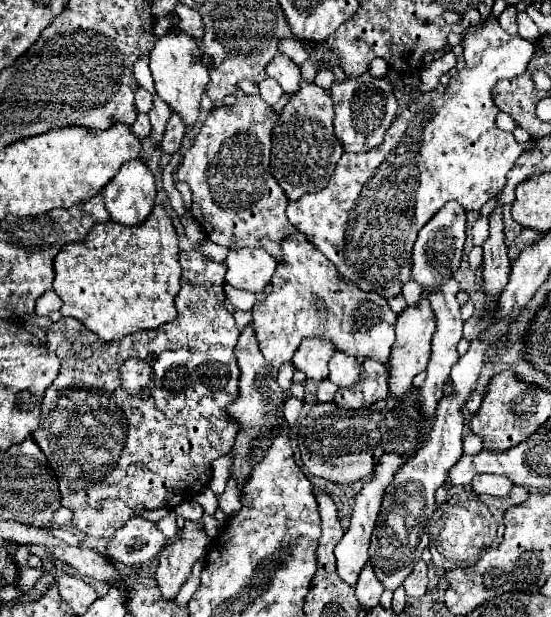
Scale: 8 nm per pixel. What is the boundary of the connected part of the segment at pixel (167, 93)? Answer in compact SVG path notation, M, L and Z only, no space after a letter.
M173 25L163 37L157 39L153 51L149 53L149 59L151 59L155 91L159 93L159 97L165 103L169 103L169 107L183 117L183 123L187 127L193 125L197 121L197 115L201 109L199 107L201 95L205 93L205 87L209 83L209 71L201 59L199 41L193 35L181 31L179 25Z

